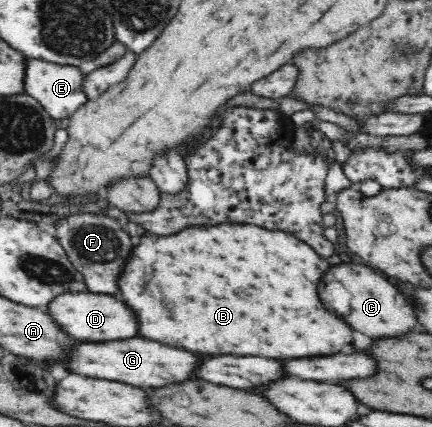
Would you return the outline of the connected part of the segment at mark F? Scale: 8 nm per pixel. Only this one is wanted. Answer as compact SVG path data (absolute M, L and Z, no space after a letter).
M66 216L56 224L56 237L66 253L73 260L74 267L86 277L86 285L90 292L98 294L118 294L120 292L120 276L122 276L122 264L126 268L126 262L134 254L134 244L130 234L122 230L122 224L116 218L110 216Z

